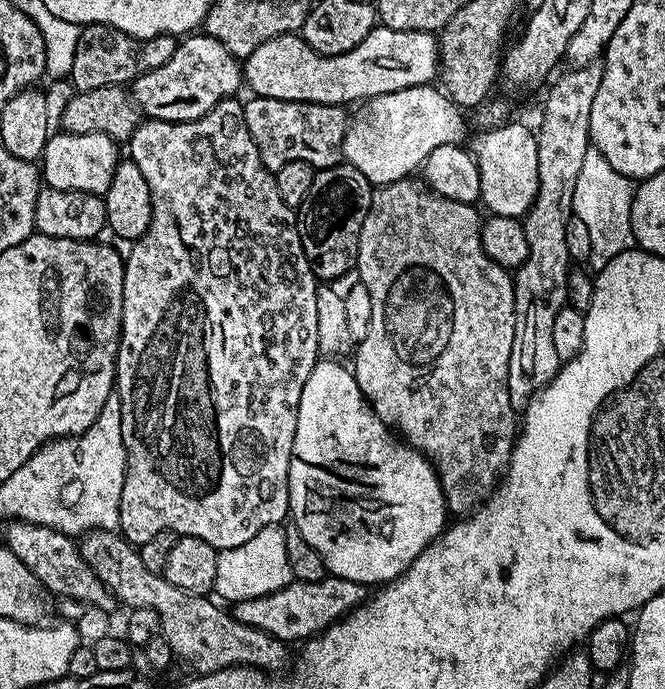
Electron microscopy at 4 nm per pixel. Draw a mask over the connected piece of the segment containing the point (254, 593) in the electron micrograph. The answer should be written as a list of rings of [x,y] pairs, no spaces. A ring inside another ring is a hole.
[[[273,526],[254,534],[250,542],[242,542],[242,546],[225,548],[219,553],[214,592],[221,601],[235,602],[265,596],[274,590],[282,590],[282,586],[292,581],[290,562],[286,562],[286,538],[283,527]]]

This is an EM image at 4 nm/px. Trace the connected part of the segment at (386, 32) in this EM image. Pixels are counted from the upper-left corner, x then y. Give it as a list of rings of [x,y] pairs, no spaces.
[[[377,26],[354,50],[337,56],[318,54],[300,34],[276,36],[262,42],[243,61],[242,80],[257,96],[349,106],[406,87],[431,85],[437,79],[439,67],[440,49],[433,33]]]

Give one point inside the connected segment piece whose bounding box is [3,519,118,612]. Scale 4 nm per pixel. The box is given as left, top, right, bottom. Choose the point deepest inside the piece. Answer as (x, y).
(54, 558)

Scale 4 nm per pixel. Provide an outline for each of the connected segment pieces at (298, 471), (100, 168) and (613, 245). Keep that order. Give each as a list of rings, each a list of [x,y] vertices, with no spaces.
[[[321,359],[314,366],[310,378],[306,378],[306,386],[302,390],[302,398],[298,406],[298,426],[294,434],[294,446],[292,447],[290,470],[288,471],[290,520],[291,523],[298,526],[302,538],[306,538],[306,542],[310,542],[310,546],[314,546],[314,550],[318,550],[318,554],[322,554],[324,565],[328,567],[331,575],[350,578],[350,582],[358,582],[365,586],[383,586],[388,581],[399,578],[412,565],[414,558],[418,558],[418,554],[422,554],[422,550],[426,550],[426,546],[433,544],[444,531],[446,527],[444,491],[440,485],[440,480],[436,477],[436,469],[433,468],[429,460],[418,449],[411,448],[409,444],[404,443],[397,433],[381,422],[378,414],[374,414],[374,410],[368,404],[368,399],[362,394],[362,390],[358,386],[355,375],[349,369],[347,372],[342,365],[335,364],[332,361],[335,359],[324,359]]]
[[[63,130],[57,133],[57,136],[56,133],[49,135],[44,155],[38,161],[43,183],[58,190],[92,192],[95,196],[103,197],[122,159],[122,152],[116,149],[119,148],[117,141],[111,140],[106,134],[70,134]]]
[[[589,147],[581,173],[574,188],[573,215],[586,223],[591,242],[591,258],[588,261],[593,271],[600,271],[618,254],[635,245],[630,210],[633,204],[633,181],[619,174],[602,157],[598,149]]]

